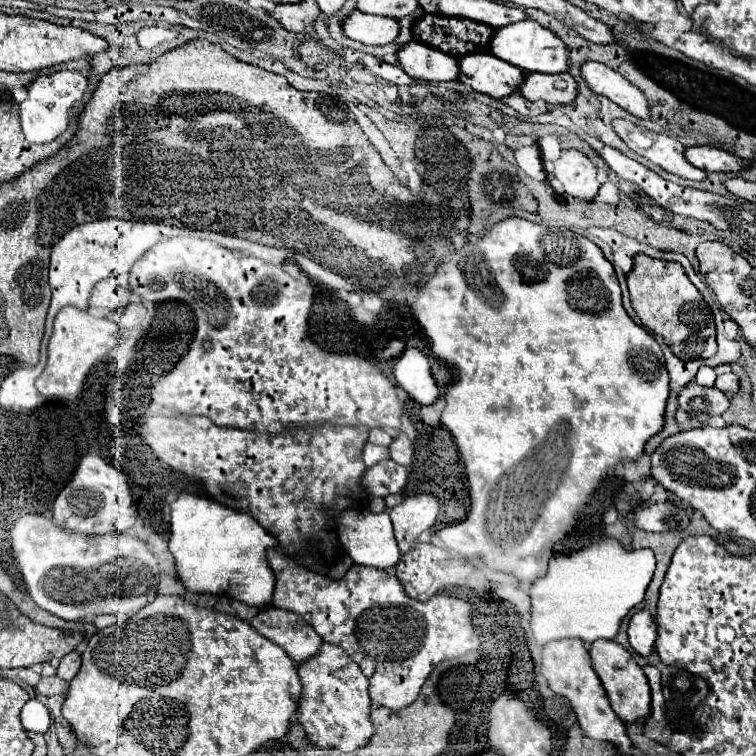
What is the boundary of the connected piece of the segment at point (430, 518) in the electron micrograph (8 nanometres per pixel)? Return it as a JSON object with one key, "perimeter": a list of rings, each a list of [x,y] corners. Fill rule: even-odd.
{"perimeter":[[[427,493],[405,497],[389,511],[401,553],[407,553],[419,533],[431,529],[439,515],[439,499]]]}

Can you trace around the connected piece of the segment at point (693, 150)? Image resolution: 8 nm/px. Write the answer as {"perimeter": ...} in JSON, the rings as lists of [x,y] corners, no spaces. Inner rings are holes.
{"perimeter":[[[709,145],[687,147],[683,155],[693,167],[703,169],[707,173],[713,173],[713,171],[725,171],[725,173],[741,171],[741,169],[747,169],[747,167],[753,165],[749,159],[743,161],[743,159],[739,159],[739,157],[727,153],[727,151],[721,151],[717,147],[709,147]]]}

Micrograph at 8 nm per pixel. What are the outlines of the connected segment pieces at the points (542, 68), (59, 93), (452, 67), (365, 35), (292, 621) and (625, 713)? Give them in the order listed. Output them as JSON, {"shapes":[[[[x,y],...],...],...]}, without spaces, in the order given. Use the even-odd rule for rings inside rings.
{"shapes":[[[[523,19],[519,23],[511,23],[505,27],[495,29],[491,41],[489,41],[491,55],[523,69],[523,71],[537,71],[537,73],[561,73],[567,71],[569,65],[569,51],[565,43],[549,29],[541,27],[533,19]]],[[[55,71],[51,75],[39,75],[27,87],[27,99],[19,103],[21,129],[31,143],[49,143],[67,129],[67,113],[73,109],[87,89],[87,79],[79,71]]],[[[409,41],[397,51],[399,67],[413,79],[425,81],[455,81],[457,63],[451,55],[433,49],[421,41]]],[[[355,9],[341,21],[341,31],[345,37],[365,45],[387,45],[399,35],[399,23],[391,17],[369,15]]],[[[265,607],[261,609],[253,621],[249,621],[269,641],[283,647],[285,653],[295,661],[301,663],[315,655],[321,645],[321,637],[313,631],[311,625],[307,625],[297,613],[277,609],[277,607]]],[[[597,639],[589,647],[589,655],[593,661],[593,669],[599,675],[601,683],[607,691],[607,697],[611,701],[611,707],[619,715],[619,719],[627,725],[635,723],[635,721],[645,721],[651,715],[651,711],[649,711],[651,709],[651,687],[647,683],[643,669],[635,663],[635,659],[629,655],[629,651],[615,641]]]]}

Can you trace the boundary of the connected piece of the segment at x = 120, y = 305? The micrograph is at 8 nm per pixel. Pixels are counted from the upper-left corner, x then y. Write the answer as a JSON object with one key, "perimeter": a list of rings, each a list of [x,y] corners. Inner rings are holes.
{"perimeter":[[[105,279],[95,285],[91,307],[105,307],[109,311],[123,311],[129,303],[131,291],[123,287],[117,279]]]}

